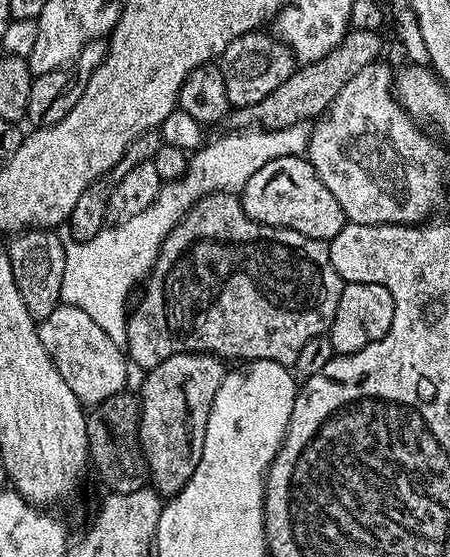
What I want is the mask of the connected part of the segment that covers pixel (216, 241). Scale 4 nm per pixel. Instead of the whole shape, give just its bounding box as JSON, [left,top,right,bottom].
[124,191,344,372]

